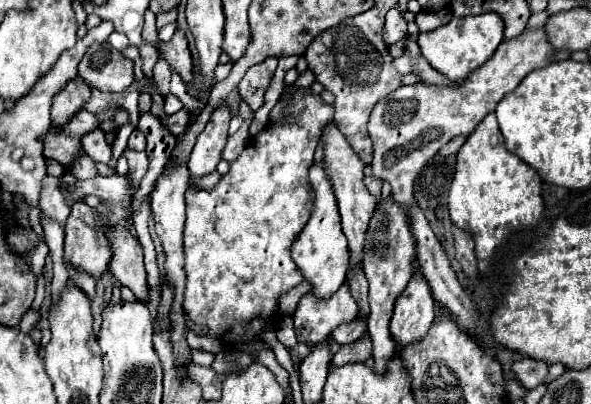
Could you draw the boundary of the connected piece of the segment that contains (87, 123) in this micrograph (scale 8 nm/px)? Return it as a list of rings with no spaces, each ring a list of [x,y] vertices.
[[[81,109],[61,131],[47,131],[47,135],[43,135],[45,157],[59,161],[69,171],[75,159],[83,157],[81,137],[97,129],[99,125],[101,121],[97,119],[97,115]]]

